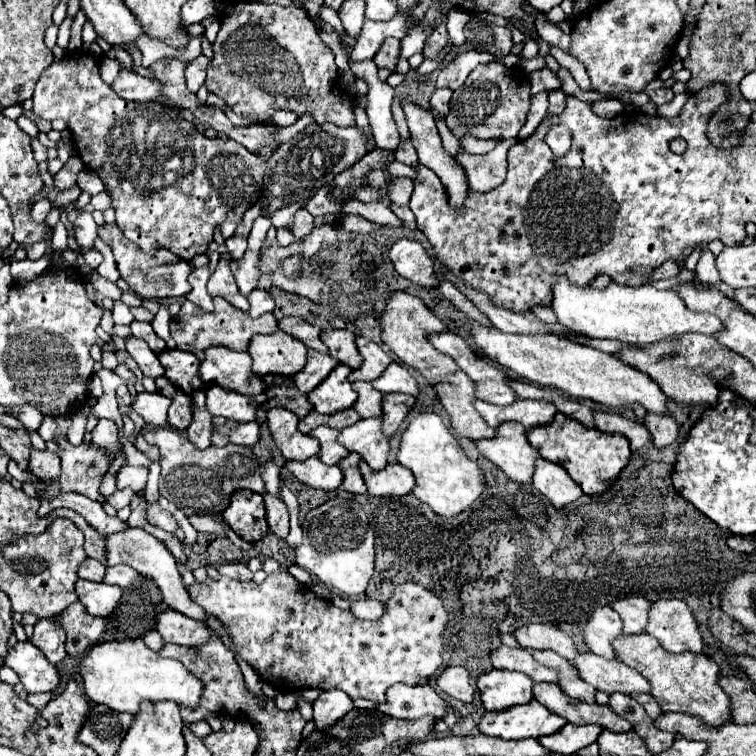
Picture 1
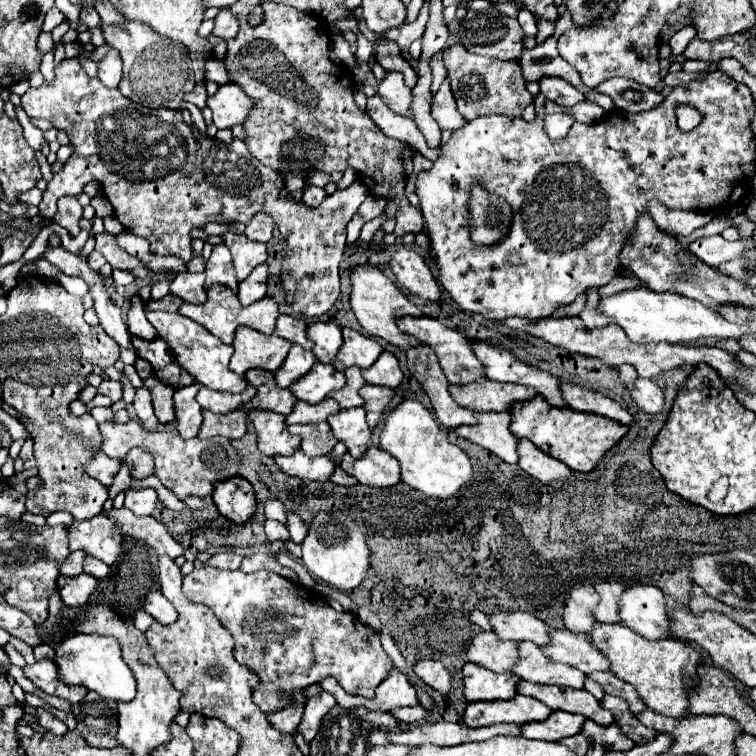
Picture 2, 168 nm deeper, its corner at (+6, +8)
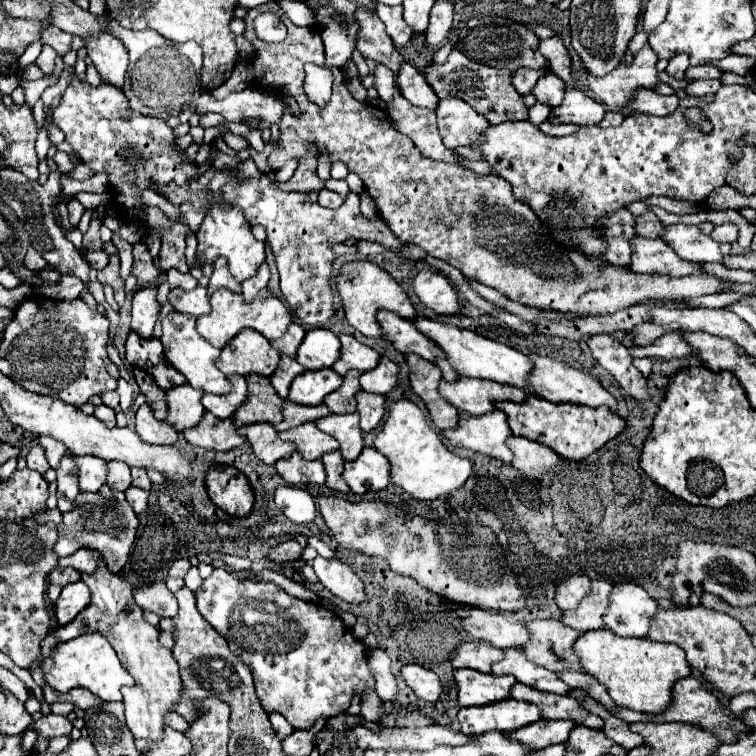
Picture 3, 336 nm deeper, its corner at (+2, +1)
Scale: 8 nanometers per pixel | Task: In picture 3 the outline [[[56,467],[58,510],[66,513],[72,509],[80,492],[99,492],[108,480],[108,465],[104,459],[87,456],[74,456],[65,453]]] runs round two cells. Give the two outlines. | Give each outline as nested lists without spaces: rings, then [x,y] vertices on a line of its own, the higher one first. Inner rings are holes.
[[[65,453],[60,464],[56,467],[56,482],[58,497],[58,510],[66,513],[72,509],[76,496],[81,492],[79,484],[79,471],[76,466],[75,456],[72,453]]]
[[[91,455],[75,456],[75,460],[81,492],[99,492],[108,480],[107,461]]]

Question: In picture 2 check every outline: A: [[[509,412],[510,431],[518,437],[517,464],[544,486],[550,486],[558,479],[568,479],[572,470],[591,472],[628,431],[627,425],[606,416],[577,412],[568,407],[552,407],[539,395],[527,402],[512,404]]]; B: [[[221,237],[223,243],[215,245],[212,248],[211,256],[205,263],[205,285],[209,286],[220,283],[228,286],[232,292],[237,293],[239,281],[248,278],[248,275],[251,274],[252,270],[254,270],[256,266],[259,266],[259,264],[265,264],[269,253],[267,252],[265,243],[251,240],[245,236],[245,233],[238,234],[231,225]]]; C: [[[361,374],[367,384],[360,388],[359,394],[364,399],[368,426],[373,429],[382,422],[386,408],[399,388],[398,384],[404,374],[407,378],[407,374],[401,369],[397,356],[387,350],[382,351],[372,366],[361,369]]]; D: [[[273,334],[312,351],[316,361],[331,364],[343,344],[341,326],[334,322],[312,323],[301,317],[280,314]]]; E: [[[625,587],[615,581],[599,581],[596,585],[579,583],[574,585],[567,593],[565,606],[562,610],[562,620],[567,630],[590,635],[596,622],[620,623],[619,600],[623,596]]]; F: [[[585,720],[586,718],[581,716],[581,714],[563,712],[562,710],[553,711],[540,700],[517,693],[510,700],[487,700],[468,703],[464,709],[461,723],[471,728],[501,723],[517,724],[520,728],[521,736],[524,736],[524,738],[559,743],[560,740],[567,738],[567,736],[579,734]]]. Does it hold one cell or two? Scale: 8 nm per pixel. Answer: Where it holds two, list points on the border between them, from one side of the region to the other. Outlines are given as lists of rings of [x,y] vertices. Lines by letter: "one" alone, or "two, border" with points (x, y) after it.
A: two, border (518, 439), (529, 439), (542, 451), (563, 461), (572, 469)
B: two, border (222, 243), (227, 247), (231, 256), (231, 263), (235, 269), (238, 281)
C: two, border (367, 383), (383, 385), (396, 390)
D: two, border (308, 321), (306, 336), (312, 343), (311, 350)
E: two, border (593, 585), (594, 591), (598, 596), (598, 602), (594, 606), (592, 614), (597, 621)
F: two, border (553, 711), (543, 719), (527, 721), (518, 726)

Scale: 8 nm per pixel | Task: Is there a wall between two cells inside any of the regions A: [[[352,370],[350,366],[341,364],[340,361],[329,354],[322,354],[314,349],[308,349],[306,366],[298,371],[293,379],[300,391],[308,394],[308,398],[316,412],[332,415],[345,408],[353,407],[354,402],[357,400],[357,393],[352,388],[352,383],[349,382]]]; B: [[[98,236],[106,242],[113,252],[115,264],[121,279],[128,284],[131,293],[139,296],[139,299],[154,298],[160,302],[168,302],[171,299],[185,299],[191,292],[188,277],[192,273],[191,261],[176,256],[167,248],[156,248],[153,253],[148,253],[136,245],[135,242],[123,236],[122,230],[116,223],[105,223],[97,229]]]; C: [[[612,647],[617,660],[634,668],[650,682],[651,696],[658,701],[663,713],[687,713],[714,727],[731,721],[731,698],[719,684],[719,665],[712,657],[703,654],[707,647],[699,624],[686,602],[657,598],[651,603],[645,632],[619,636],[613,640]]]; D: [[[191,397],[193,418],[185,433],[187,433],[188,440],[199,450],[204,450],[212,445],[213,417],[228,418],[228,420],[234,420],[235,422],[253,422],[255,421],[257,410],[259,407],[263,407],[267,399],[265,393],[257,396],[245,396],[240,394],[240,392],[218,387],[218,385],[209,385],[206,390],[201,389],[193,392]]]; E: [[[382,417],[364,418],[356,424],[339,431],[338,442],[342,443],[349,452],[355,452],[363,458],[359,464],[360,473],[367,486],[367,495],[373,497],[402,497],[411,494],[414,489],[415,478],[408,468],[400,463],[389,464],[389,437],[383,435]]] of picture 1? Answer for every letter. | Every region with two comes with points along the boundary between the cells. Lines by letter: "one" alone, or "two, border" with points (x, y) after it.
A: two, border (340, 364), (312, 391), (307, 393)
B: one
C: two, border (645, 632), (651, 635), (668, 651), (674, 653), (689, 651), (702, 654)
D: two, border (206, 390), (205, 407), (212, 417)
E: two, border (363, 461), (375, 470), (382, 469), (388, 464)

